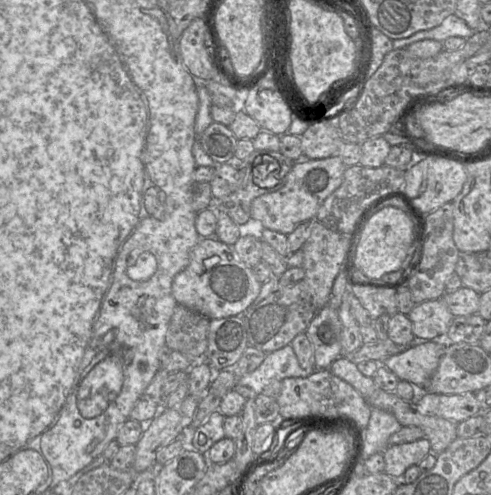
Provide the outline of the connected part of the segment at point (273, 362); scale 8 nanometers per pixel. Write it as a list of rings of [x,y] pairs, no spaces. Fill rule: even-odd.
[[[291,344],[266,353],[261,365],[253,372],[244,375],[237,385],[247,386],[256,394],[261,394],[264,387],[272,381],[282,381],[290,377],[307,377],[315,369],[303,369]]]

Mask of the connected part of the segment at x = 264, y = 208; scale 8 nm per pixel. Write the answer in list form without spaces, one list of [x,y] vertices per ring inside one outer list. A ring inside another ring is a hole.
[[[337,155],[296,161],[280,189],[258,196],[252,201],[251,218],[259,220],[264,228],[283,234],[292,233],[303,222],[316,220],[316,214],[325,199],[342,184],[346,168]]]

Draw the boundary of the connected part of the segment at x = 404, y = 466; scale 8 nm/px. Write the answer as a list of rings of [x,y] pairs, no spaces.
[[[425,437],[410,443],[388,446],[382,453],[384,472],[394,479],[400,479],[410,466],[418,465],[429,453],[431,445]]]

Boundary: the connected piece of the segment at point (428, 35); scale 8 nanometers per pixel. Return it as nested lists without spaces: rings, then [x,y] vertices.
[[[454,13],[447,16],[440,25],[424,31],[419,31],[408,38],[393,40],[393,49],[406,49],[410,44],[431,39],[443,42],[450,37],[461,37],[467,39],[473,35],[475,31],[470,29],[467,24],[457,17]]]

